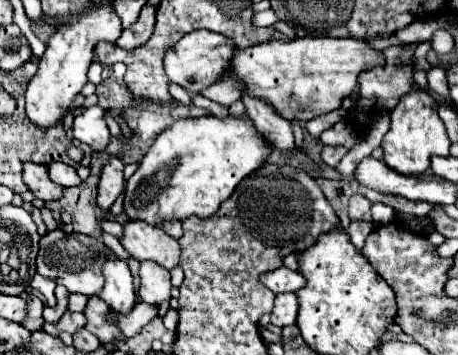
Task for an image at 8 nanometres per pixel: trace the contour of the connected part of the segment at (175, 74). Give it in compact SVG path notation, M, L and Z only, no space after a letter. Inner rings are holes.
M193 30L167 50L167 54L163 58L163 68L171 82L175 82L181 88L185 88L187 92L195 94L219 80L219 76L227 68L233 52L235 52L235 44L229 38L219 36L217 32L211 32L211 30Z

